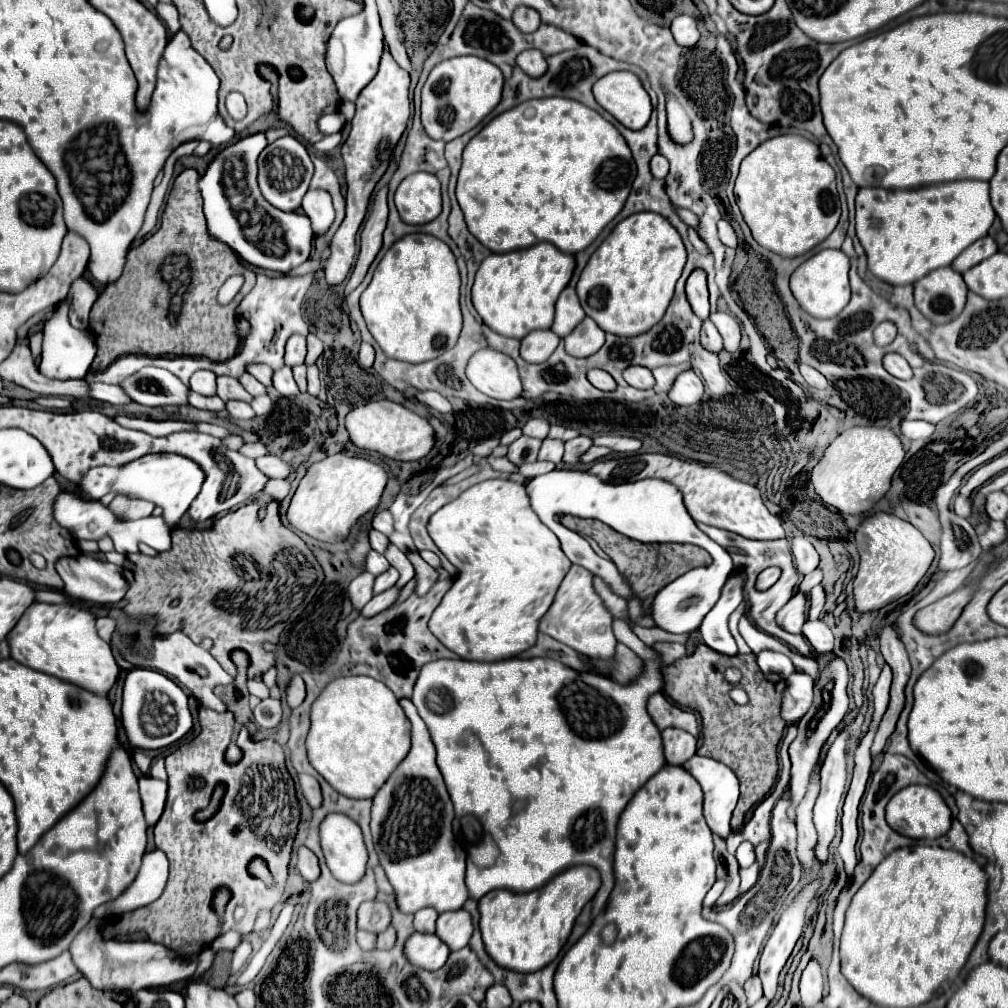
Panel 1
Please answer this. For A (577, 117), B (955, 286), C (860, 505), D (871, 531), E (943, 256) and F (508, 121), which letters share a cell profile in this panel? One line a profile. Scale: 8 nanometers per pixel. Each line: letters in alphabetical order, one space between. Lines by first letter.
A F
B
C
D
E

